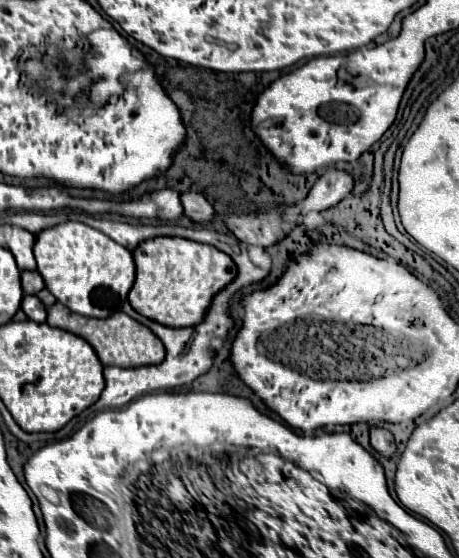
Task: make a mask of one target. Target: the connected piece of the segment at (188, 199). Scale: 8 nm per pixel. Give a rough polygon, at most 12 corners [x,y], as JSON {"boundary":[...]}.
{"boundary":[[181,193],[185,215],[207,223],[213,207],[199,193]]}

